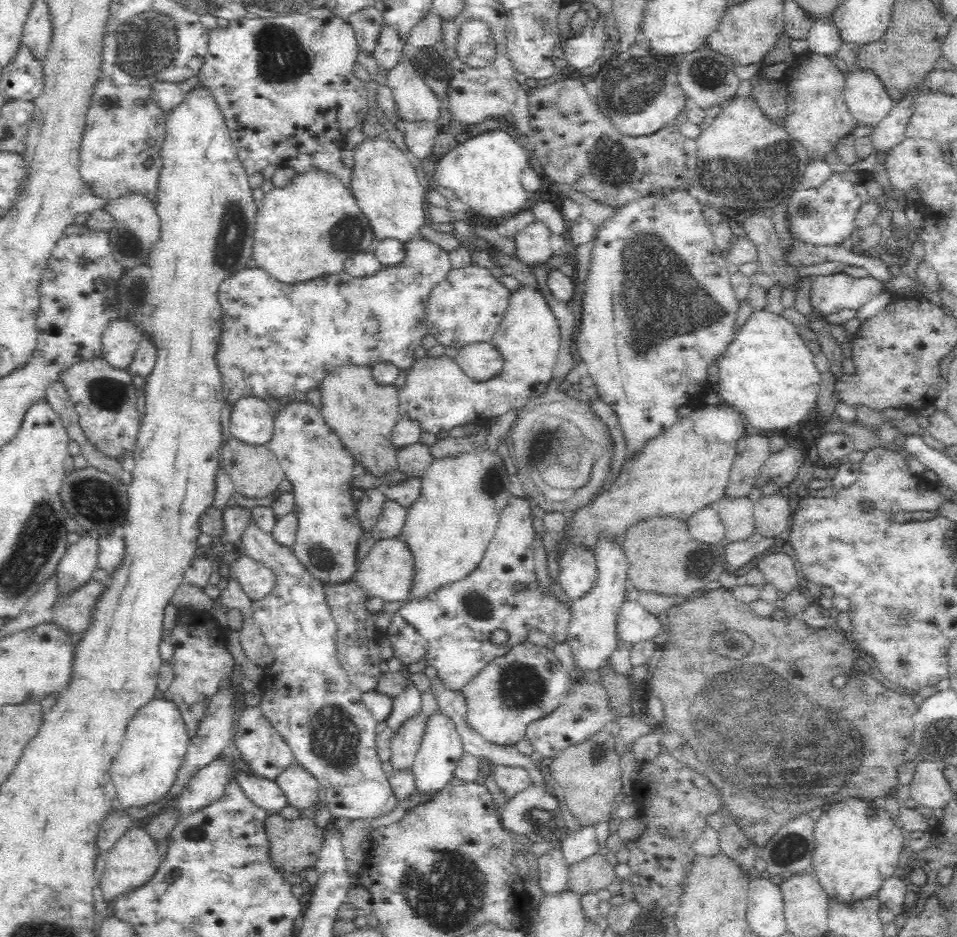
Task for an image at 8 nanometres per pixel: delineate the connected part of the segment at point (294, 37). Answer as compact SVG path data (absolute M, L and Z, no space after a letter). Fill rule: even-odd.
M328 7L309 8L306 13L290 12L289 14L274 14L273 17L260 18L250 16L248 18L238 18L229 21L225 27L216 27L209 31L208 52L205 56L205 62L202 66L198 78L196 88L202 88L208 92L217 108L222 113L226 127L228 128L230 139L236 149L237 157L244 165L245 171L251 175L262 172L269 164L290 167L296 173L308 172L315 168L336 175L342 184L350 186L351 169L342 163L341 153L344 151L340 148L340 142L344 140L345 135L354 129L359 123L363 123L366 113L368 112L368 92L365 83L356 79L353 75L353 66L357 64L357 56L360 54L361 48L357 43L357 38L352 25L342 16L336 16Z

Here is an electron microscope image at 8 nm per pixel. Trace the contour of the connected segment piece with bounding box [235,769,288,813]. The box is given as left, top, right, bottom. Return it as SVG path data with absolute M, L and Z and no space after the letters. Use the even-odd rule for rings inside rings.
M246 769L236 773L235 779L242 787L244 794L256 806L264 808L269 813L276 813L276 810L282 810L288 805L284 792L274 780L256 776Z

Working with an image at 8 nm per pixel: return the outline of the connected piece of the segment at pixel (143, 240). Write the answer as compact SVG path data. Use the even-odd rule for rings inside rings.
M129 192L125 196L105 200L102 210L112 216L112 228L107 232L108 243L118 264L122 268L142 264L160 234L160 217L156 213L155 204L140 192Z

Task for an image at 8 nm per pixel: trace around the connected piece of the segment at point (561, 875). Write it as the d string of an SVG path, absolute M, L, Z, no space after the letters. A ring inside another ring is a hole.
M548 850L537 857L538 882L544 893L562 892L567 884L568 869L564 863L563 850Z

